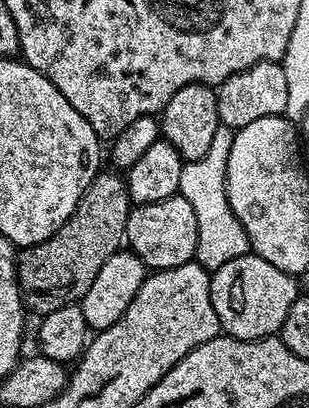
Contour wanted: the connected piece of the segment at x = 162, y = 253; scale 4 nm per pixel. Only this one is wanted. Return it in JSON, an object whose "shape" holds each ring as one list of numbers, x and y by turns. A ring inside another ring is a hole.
{"shape":[[178,194,161,202,134,205,127,216,125,244,151,270,192,263,197,250,197,218,193,206]]}

